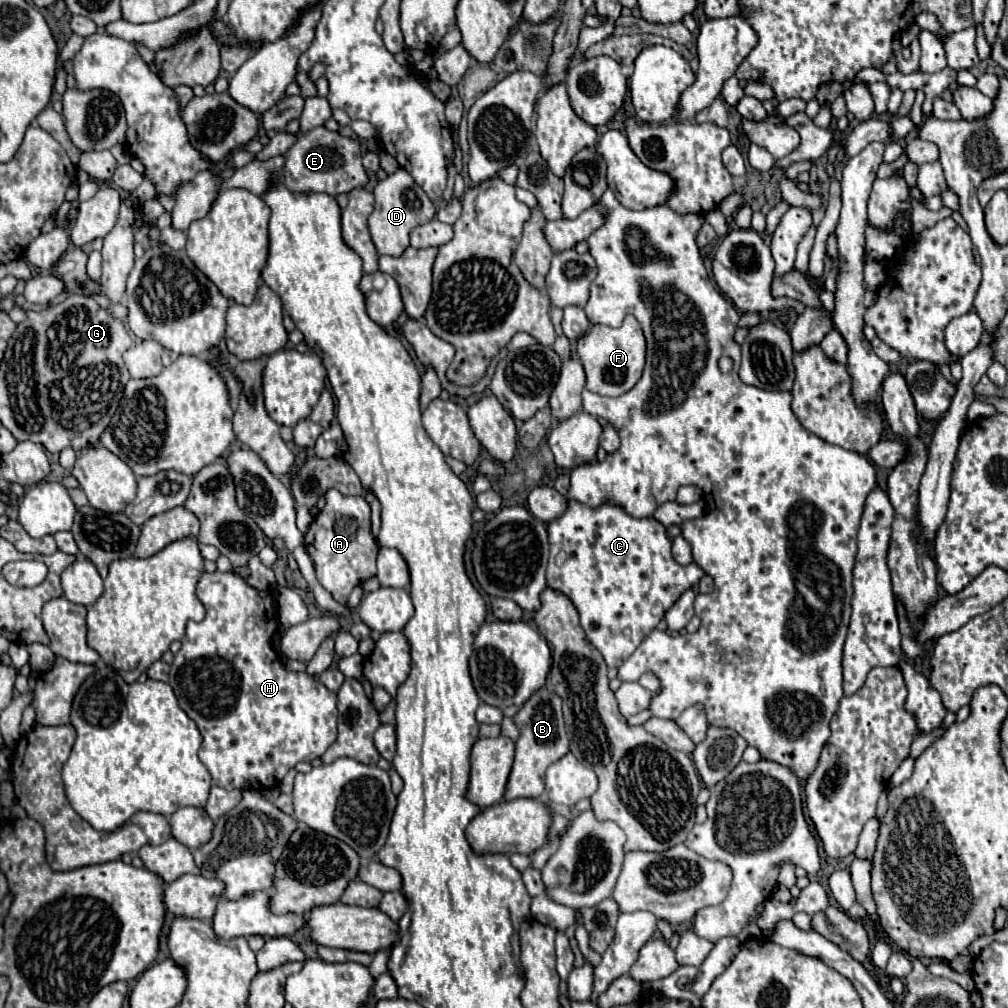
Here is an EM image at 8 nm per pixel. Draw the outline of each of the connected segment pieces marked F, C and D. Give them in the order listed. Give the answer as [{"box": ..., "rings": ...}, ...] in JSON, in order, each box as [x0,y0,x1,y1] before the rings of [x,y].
[{"box":[578,315,646,397],"rings":[[[626,315],[624,323],[616,329],[608,325],[594,325],[578,341],[578,355],[586,371],[586,389],[598,395],[618,397],[630,391],[642,375],[646,359],[646,339],[636,317]]]},{"box":[548,499,704,667],"rings":[[[568,499],[566,511],[548,523],[548,537],[548,585],[570,597],[580,613],[580,625],[588,641],[602,653],[608,667],[620,667],[640,647],[644,637],[660,623],[678,597],[686,589],[698,585],[704,577],[704,571],[696,563],[684,567],[672,557],[672,539],[662,523],[654,517],[636,519],[612,501],[598,507],[588,507],[576,499]]]},{"box":[368,169,436,257],"rings":[[[400,169],[396,173],[388,175],[384,181],[380,181],[374,187],[374,197],[376,197],[376,207],[374,207],[372,215],[368,217],[368,227],[370,227],[374,247],[376,247],[378,255],[402,257],[410,245],[410,233],[420,225],[420,217],[422,217],[422,225],[432,221],[436,215],[436,207],[424,193],[424,189],[420,189],[416,185],[412,175],[408,171],[400,171]]]}]

